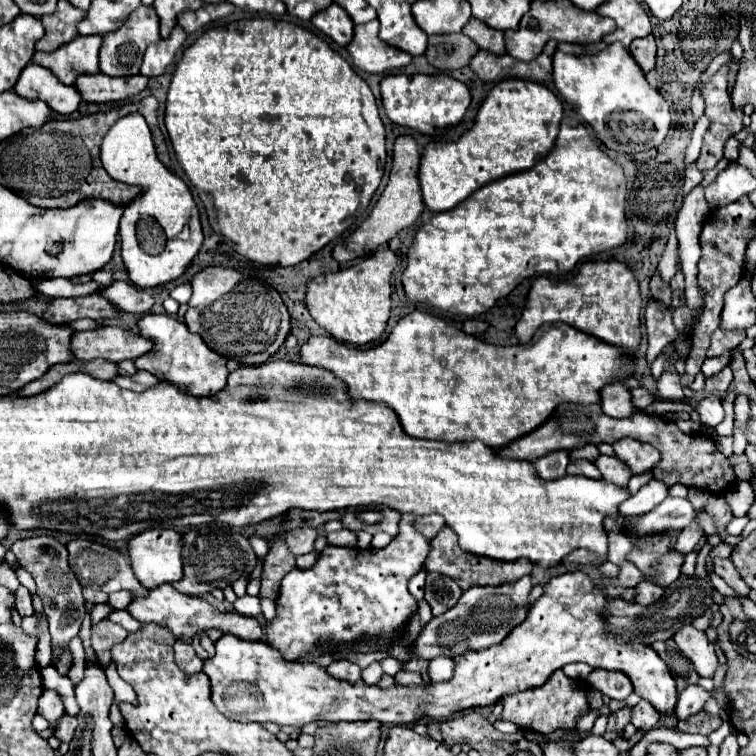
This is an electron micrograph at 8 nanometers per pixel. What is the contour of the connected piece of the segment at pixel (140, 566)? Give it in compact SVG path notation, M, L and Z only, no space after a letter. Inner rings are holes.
M150 528L128 542L130 564L144 588L156 588L182 578L182 534L174 528Z

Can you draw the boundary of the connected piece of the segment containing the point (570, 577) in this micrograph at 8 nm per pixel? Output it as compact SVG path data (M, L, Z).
M582 570L566 572L556 578L552 578L544 586L544 594L534 602L534 606L528 612L526 622L516 626L512 634L500 642L498 646L490 646L480 652L468 652L454 660L456 670L454 676L448 682L430 684L430 686L392 686L386 690L380 690L378 686L368 686L364 682L360 684L348 684L340 682L332 676L328 676L326 668L320 668L316 664L300 664L300 662L288 662L276 648L268 646L262 640L242 640L232 634L222 636L214 642L216 654L204 660L204 674L210 678L212 688L212 702L214 706L232 720L238 722L276 722L280 726L292 724L292 726L304 726L312 720L316 720L320 714L324 720L340 722L340 720L378 720L386 726L406 726L410 722L416 722L422 716L430 716L434 720L450 718L452 714L476 708L476 706L488 706L500 700L506 694L516 694L520 690L528 690L532 686L540 686L554 670L570 664L570 662L584 662L592 668L604 668L604 670L618 670L626 674L640 698L648 700L658 712L672 714L676 706L676 682L666 666L666 662L652 650L652 646L646 644L634 644L634 642L618 642L616 634L612 634L606 628L606 608L608 608L610 596L606 590L594 586L592 578L584 574Z

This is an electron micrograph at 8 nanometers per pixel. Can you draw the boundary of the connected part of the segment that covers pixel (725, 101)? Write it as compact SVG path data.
M722 66L710 82L704 86L702 96L706 100L706 116L710 118L710 128L704 134L702 152L698 158L698 168L709 170L722 160L724 142L742 130L742 110L734 110L728 94L728 66Z

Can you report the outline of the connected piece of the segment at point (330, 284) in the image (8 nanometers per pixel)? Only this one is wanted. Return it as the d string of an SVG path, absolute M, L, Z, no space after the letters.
M382 250L346 270L314 278L306 294L306 306L312 318L344 344L364 346L378 340L390 318L390 276L396 264L396 254L392 250Z

